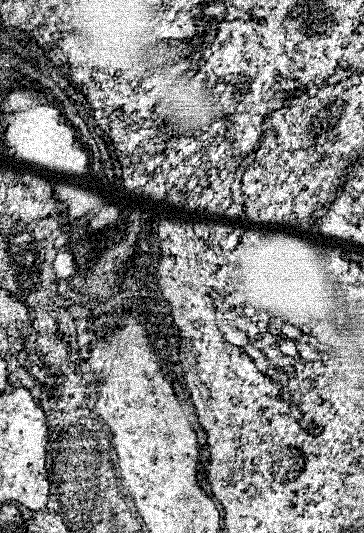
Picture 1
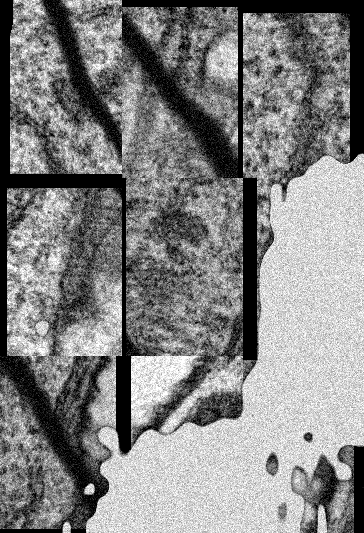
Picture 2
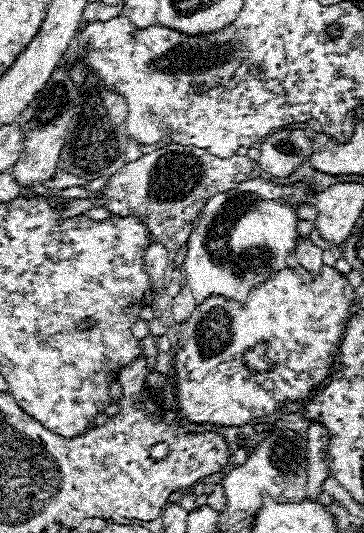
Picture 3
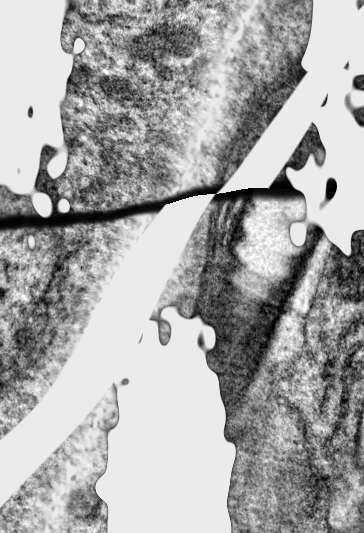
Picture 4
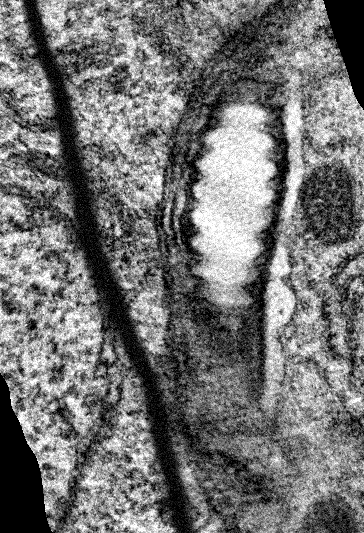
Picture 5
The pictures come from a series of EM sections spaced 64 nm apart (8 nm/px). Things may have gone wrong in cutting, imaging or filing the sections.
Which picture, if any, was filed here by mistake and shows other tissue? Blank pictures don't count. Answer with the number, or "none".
3

